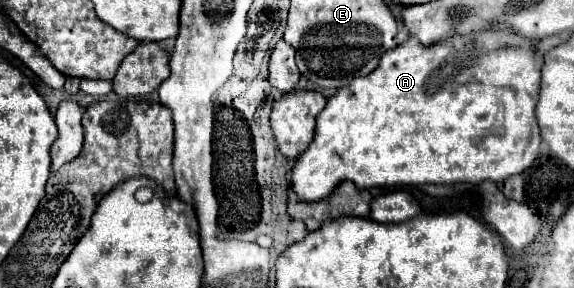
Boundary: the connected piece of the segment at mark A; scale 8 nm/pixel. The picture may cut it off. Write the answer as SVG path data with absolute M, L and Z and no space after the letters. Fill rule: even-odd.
M492 29L492 31L482 31L472 37L450 37L448 41L440 41L432 47L422 47L420 41L414 37L406 39L402 45L392 49L392 53L386 53L380 59L380 65L376 71L368 73L368 77L360 77L340 89L336 95L332 95L322 109L322 113L316 117L316 131L314 139L306 147L304 153L300 153L294 161L294 167L290 171L290 189L296 195L298 201L304 203L314 203L330 193L334 193L336 185L340 185L346 179L356 179L356 185L360 189L372 189L372 187L388 187L392 189L398 186L421 186L428 184L454 185L457 183L482 183L482 181L504 181L512 175L518 175L526 171L528 167L534 165L538 157L538 147L540 147L540 131L538 123L534 117L534 107L538 101L538 87L540 87L540 67L542 59L534 53L534 41L516 35L512 29Z

